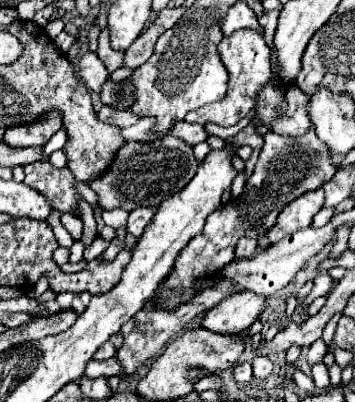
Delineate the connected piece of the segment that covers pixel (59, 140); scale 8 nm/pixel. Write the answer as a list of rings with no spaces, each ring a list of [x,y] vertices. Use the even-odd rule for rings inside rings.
[[[64,127],[56,132],[52,138],[44,145],[43,151],[46,156],[49,156],[52,152],[60,150],[66,144],[67,136]]]

